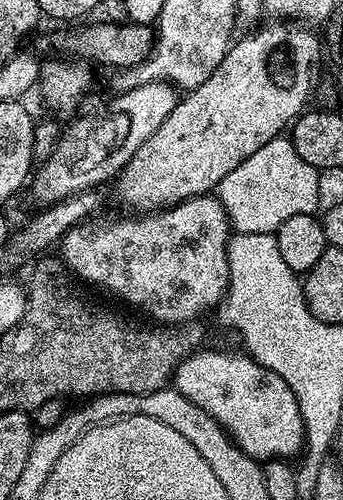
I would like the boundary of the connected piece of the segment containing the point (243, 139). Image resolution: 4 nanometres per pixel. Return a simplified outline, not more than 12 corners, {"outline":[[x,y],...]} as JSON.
{"outline":[[269,21],[115,180],[152,213],[210,194],[306,110],[323,43]]}

